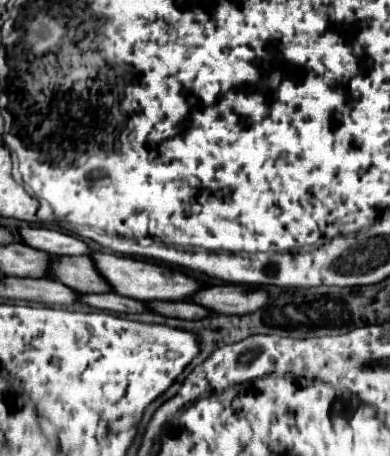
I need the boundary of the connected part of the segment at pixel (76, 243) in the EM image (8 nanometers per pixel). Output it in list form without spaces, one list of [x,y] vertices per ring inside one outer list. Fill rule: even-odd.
[[[24,227],[18,233],[20,233],[20,239],[24,245],[30,245],[35,249],[54,253],[54,255],[88,255],[88,253],[92,253],[92,249],[82,239],[54,231],[54,229]],[[72,251],[80,251],[80,253],[72,253]]]

